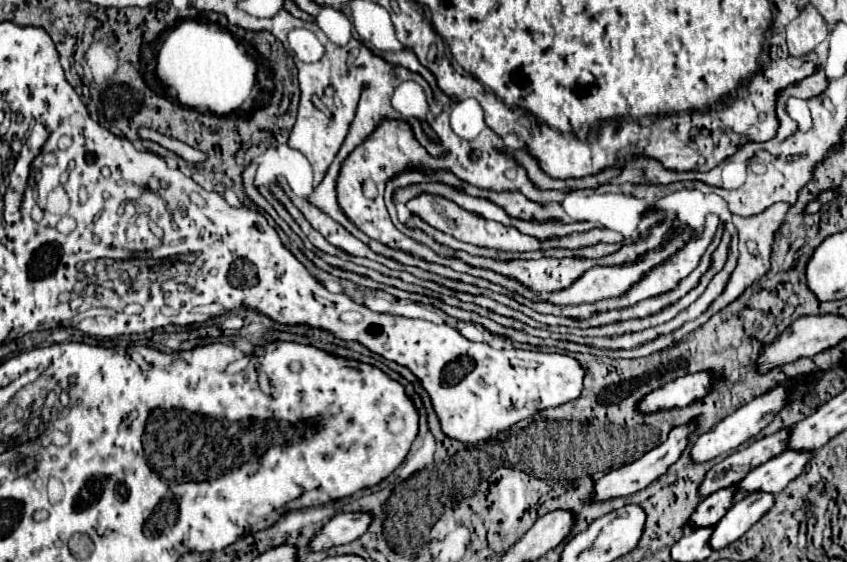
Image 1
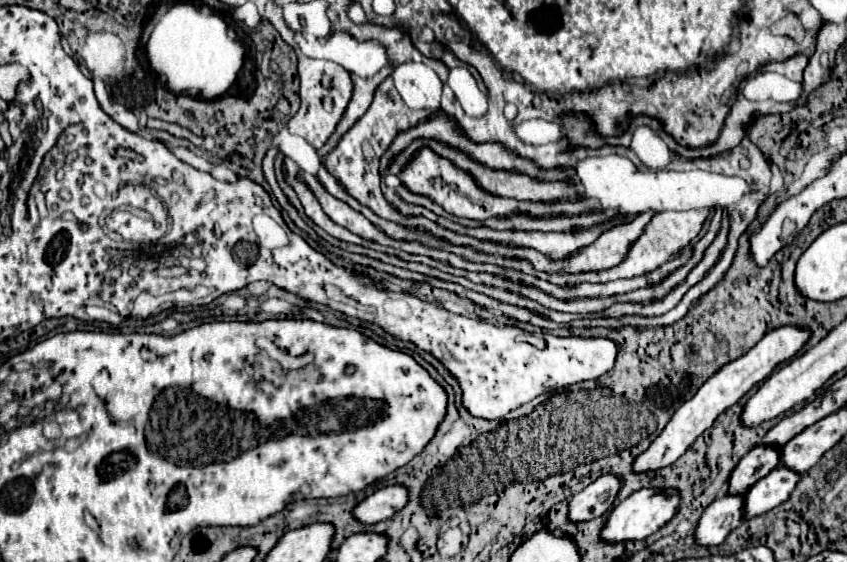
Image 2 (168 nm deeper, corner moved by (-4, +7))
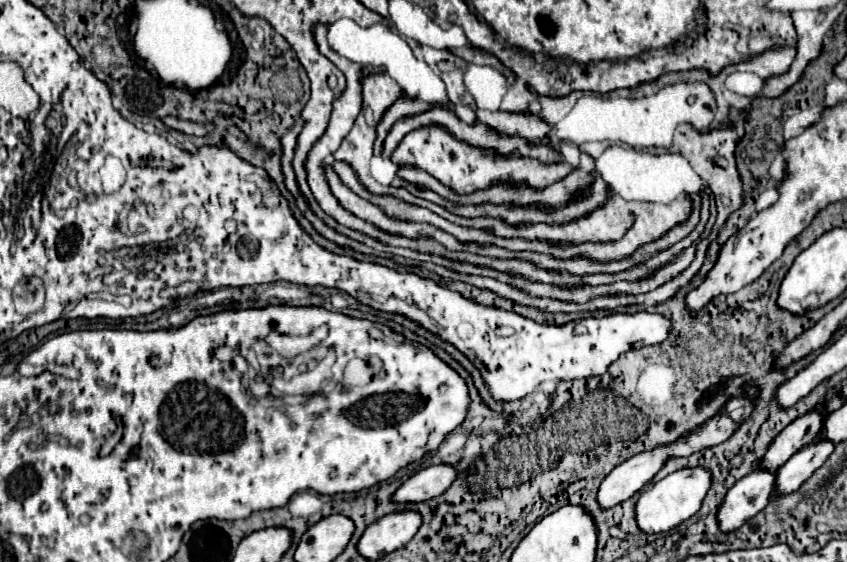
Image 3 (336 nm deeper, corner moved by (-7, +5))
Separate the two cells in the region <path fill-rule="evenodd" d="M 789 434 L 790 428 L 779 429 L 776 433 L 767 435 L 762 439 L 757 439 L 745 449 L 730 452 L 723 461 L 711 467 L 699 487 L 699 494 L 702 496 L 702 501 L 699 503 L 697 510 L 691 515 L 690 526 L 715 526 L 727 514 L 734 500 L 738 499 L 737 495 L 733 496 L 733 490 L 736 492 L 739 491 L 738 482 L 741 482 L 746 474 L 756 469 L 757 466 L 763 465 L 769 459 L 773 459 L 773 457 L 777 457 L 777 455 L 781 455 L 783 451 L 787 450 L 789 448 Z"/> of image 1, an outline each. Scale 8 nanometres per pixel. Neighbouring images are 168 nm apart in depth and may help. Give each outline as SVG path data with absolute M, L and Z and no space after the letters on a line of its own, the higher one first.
M790 428L779 429L776 433L757 439L745 449L730 452L723 461L715 464L706 473L699 487L699 494L705 498L719 489L738 484L757 466L763 465L787 450L789 434Z
M738 484L729 485L728 488L719 489L716 493L711 493L711 495L702 498L697 510L691 515L690 526L715 526L727 514L734 500L738 499L737 495L733 496L733 490L739 491Z

